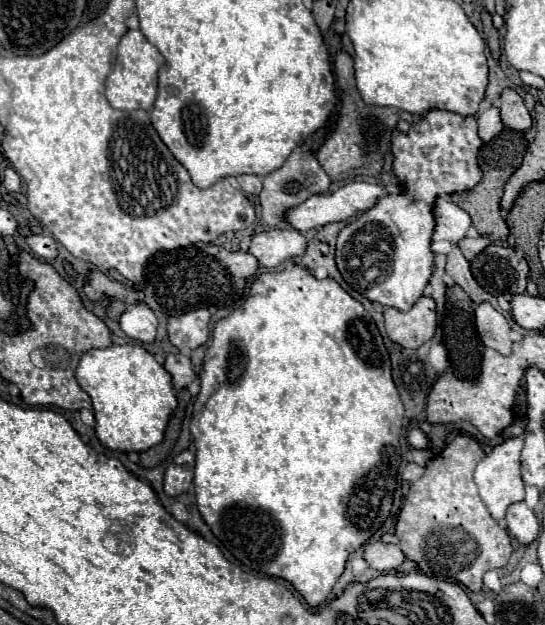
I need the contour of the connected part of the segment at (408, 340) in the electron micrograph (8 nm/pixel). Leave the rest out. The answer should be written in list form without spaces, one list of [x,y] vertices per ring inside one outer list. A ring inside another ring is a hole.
[[[421,296],[407,312],[385,308],[385,328],[393,342],[403,348],[419,348],[435,334],[435,300]]]

